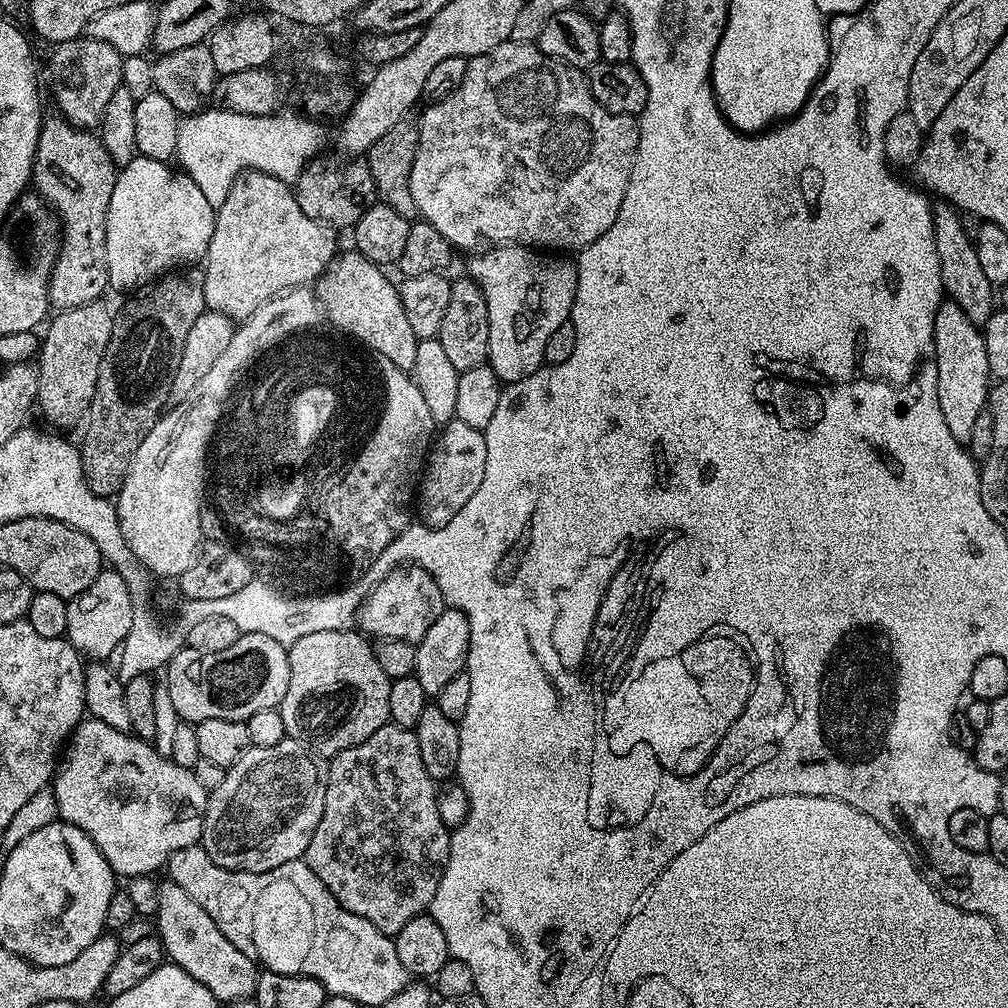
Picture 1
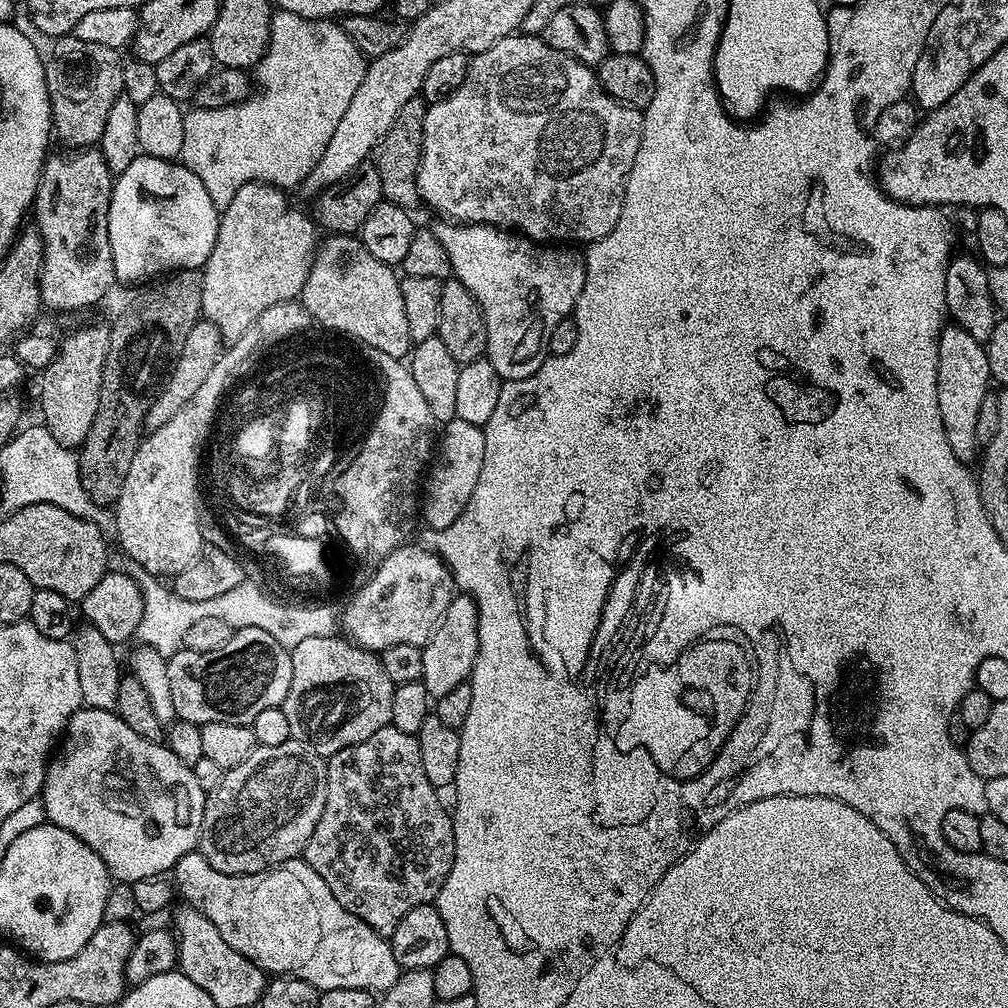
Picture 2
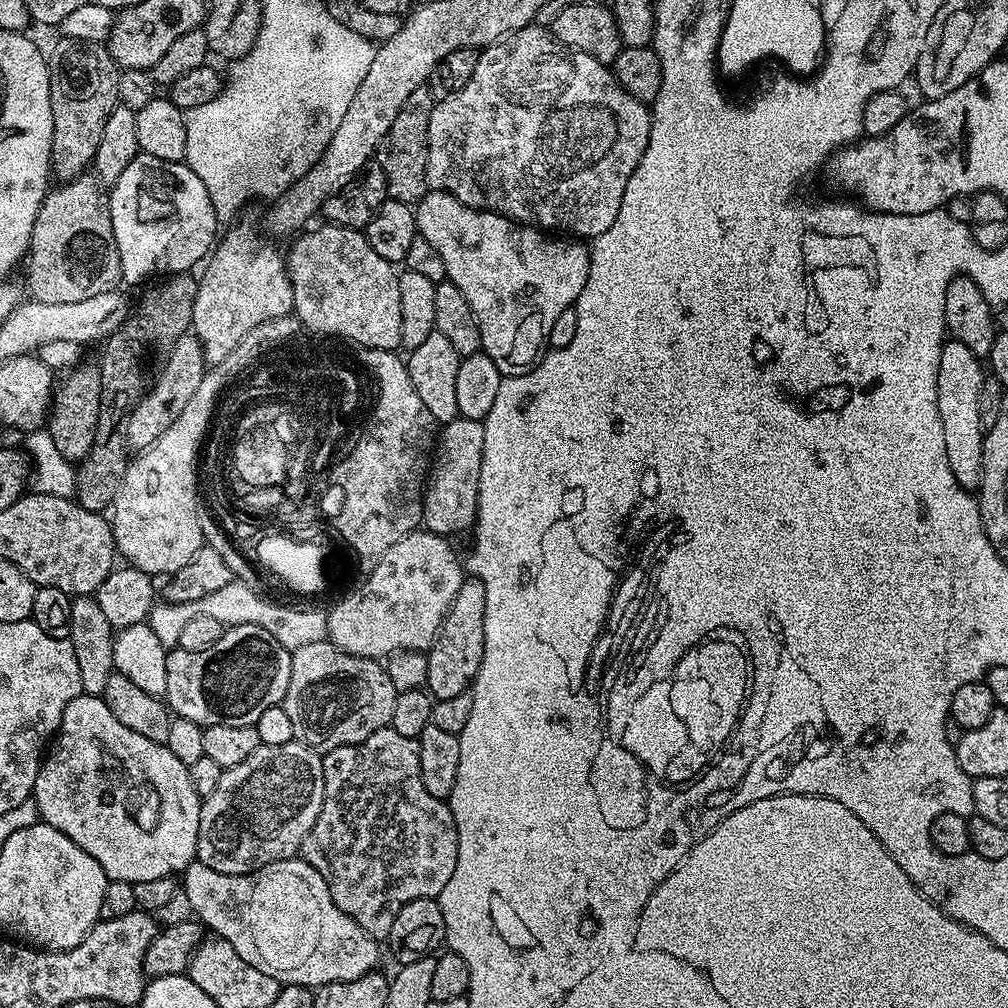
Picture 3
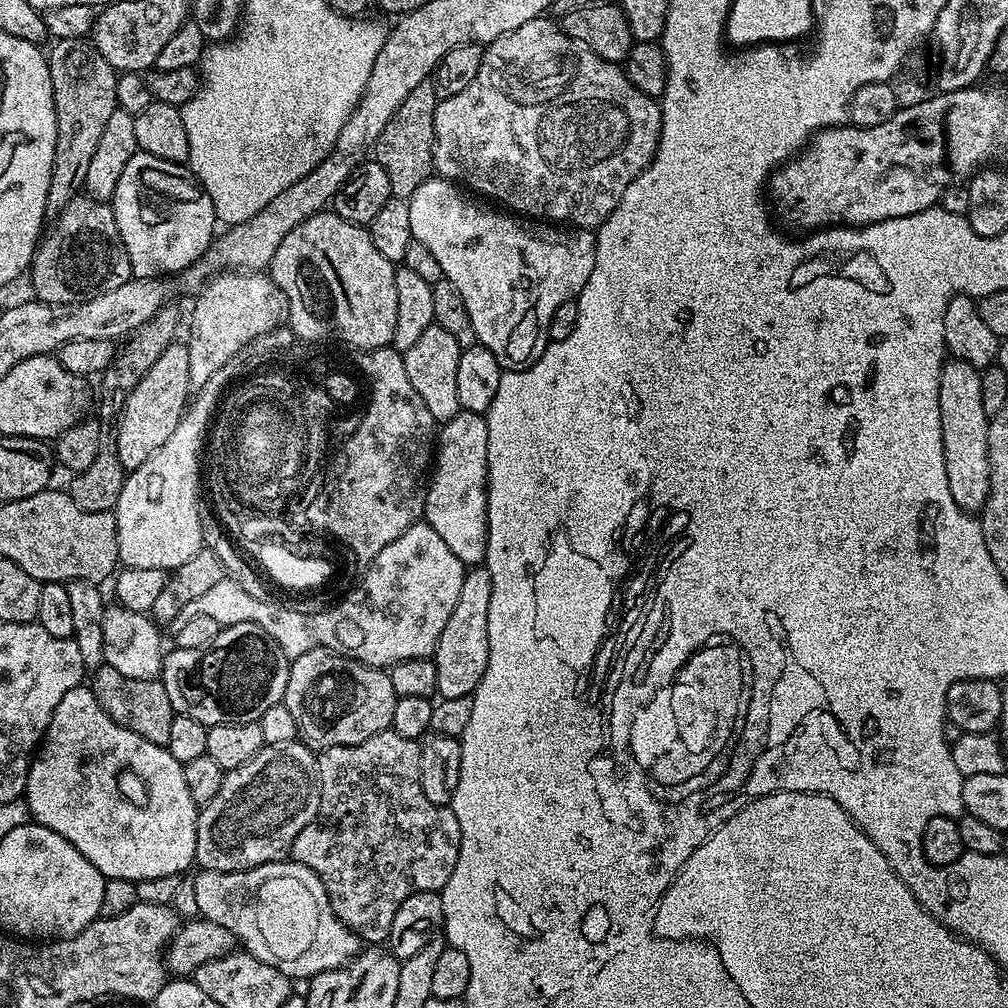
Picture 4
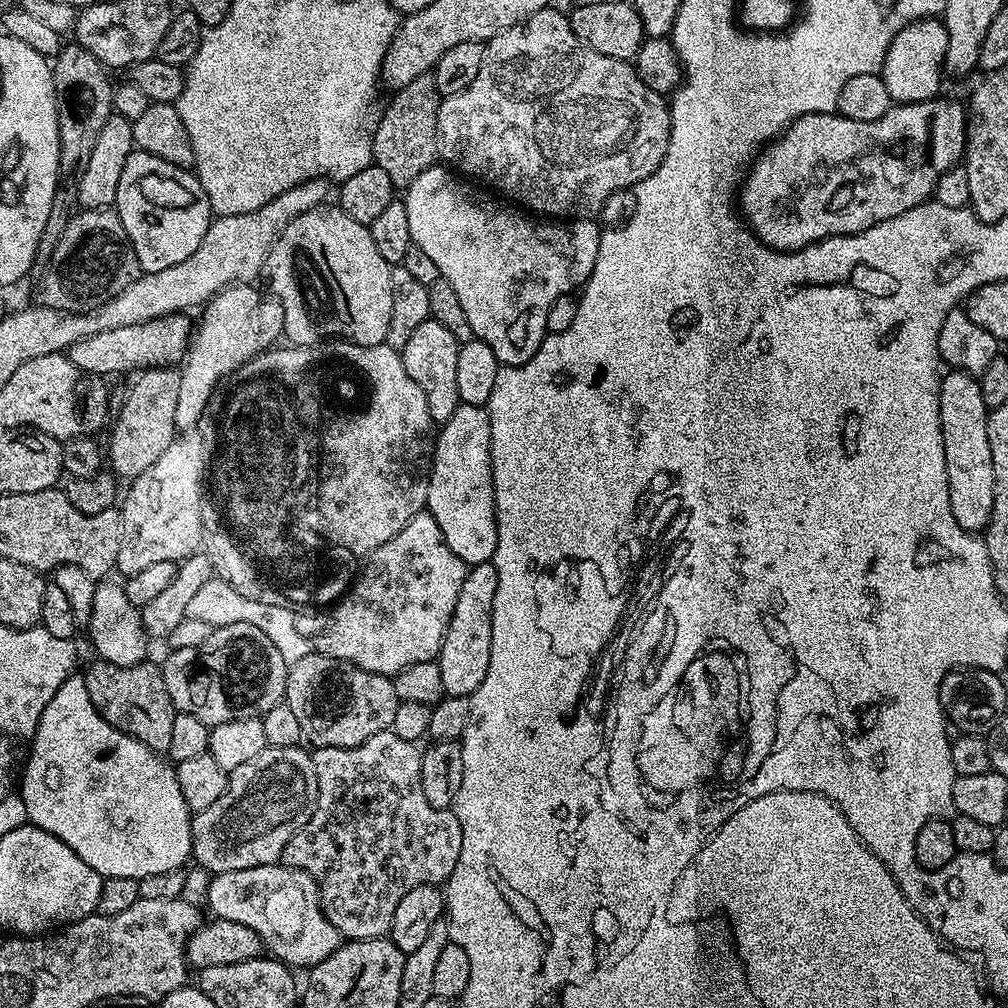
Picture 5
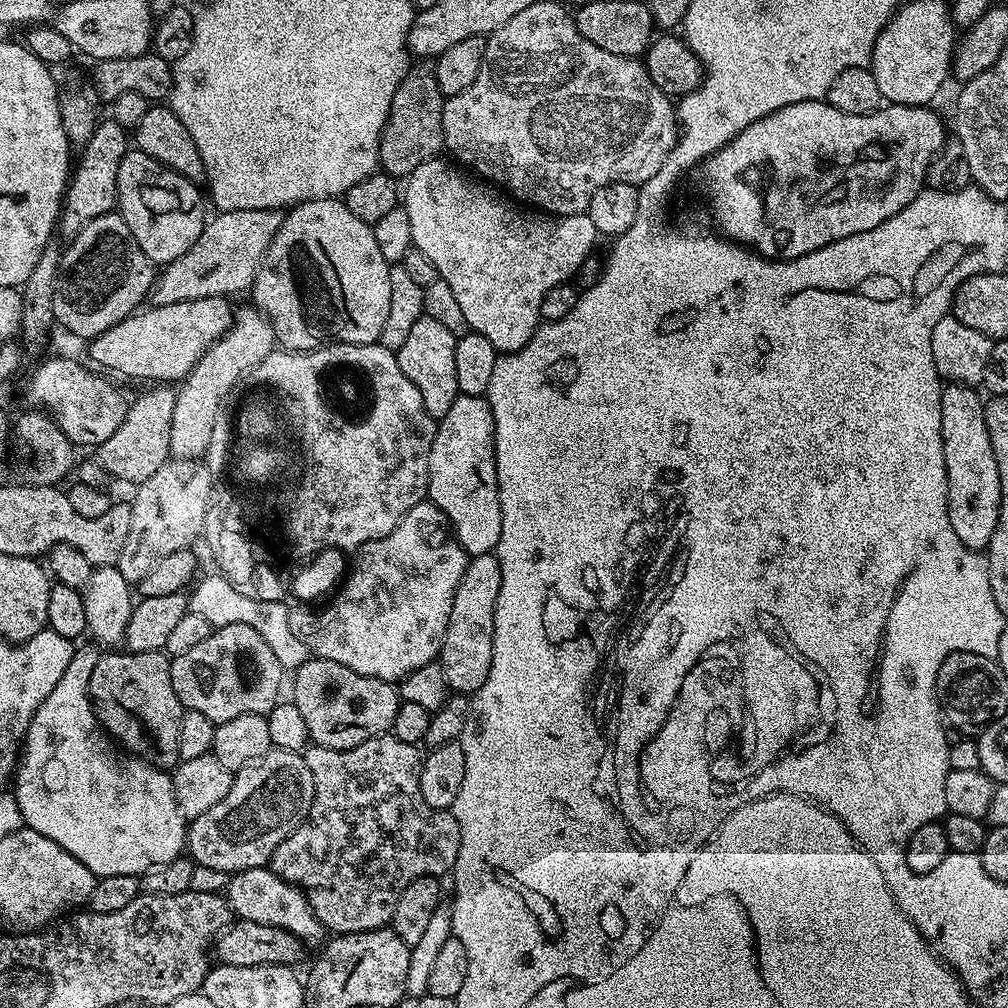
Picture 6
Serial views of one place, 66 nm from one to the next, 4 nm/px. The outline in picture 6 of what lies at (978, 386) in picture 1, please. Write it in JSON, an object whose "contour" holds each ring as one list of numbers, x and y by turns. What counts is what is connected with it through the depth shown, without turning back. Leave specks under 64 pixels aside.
{"contour":[[953,383,940,393,950,526,954,526,954,534,962,538,965,546,973,550,987,549,1000,521,998,462,986,430,985,401,980,400,979,395,981,393,975,387]]}

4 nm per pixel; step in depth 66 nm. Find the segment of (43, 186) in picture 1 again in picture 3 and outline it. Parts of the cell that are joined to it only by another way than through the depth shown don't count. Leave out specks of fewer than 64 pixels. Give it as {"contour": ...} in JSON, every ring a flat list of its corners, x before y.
{"contour":[[85,174,57,183,44,197,34,222,26,257,26,292,31,299,38,302,83,302,86,298,94,298,94,294,113,291,121,283,120,251,116,241,118,228,112,225,112,208,103,191,107,192,95,175]]}

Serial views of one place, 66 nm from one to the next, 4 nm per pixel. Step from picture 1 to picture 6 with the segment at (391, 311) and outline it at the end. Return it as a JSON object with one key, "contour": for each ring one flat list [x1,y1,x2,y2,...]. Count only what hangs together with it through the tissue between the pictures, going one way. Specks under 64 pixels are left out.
{"contour":[[343,199,304,200,284,212,278,234,270,242,250,289,251,303,272,323,277,345,293,352,306,352,329,342,374,344,390,311,390,265,378,251,372,225,350,214]]}

